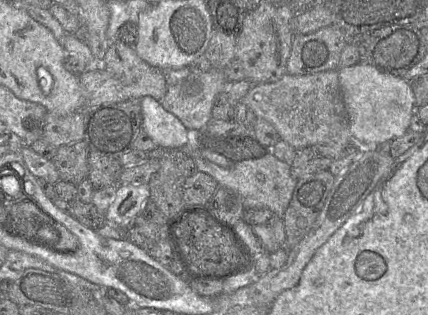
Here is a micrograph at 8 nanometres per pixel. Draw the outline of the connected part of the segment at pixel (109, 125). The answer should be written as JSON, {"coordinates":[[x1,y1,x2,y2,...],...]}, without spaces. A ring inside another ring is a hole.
{"coordinates":[[127,99,82,110,87,114,84,141,88,144,90,151,95,151,111,158,120,158,124,153,133,149,135,139,143,130,143,114,140,100]]}

